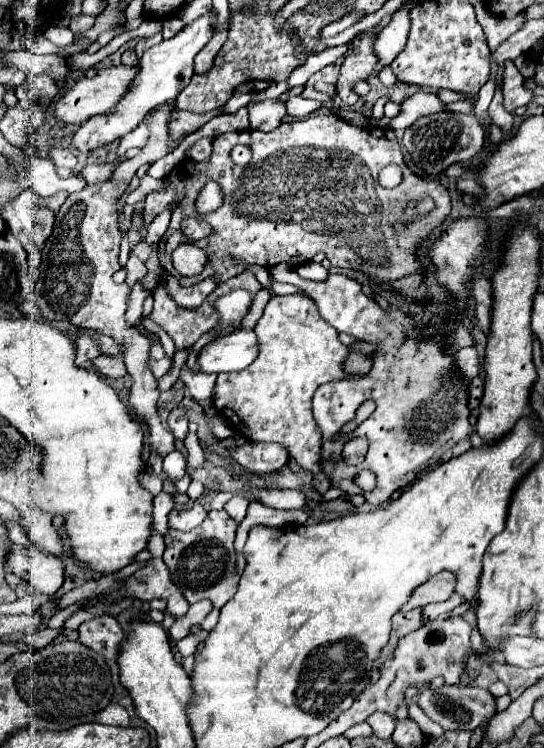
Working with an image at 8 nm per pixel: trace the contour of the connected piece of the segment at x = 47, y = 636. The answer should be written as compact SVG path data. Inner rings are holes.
M41 628L37 634L25 636L25 642L29 642L35 648L45 648L47 644L51 644L55 640L55 636L59 636L63 630L53 630L53 628Z

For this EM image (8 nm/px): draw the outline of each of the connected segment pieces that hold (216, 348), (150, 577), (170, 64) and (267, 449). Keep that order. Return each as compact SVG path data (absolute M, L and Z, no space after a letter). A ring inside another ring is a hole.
M237 330L229 336L217 338L205 346L197 358L203 372L239 372L247 368L259 354L259 342L253 330Z
M153 530L153 536L149 538L149 546L147 546L153 554L153 560L147 562L145 568L137 570L131 578L125 580L123 592L117 592L111 596L111 602L123 600L125 596L135 596L139 600L153 600L153 598L163 598L167 602L167 610L175 616L181 618L183 614L187 614L189 604L185 602L183 594L177 590L177 586L173 586L171 578L169 578L169 570L163 562L163 536L159 536Z
M209 12L209 14L201 16L199 20L191 22L187 28L183 28L175 38L163 40L161 44L149 48L143 54L143 58L139 62L139 72L133 78L131 86L125 92L125 96L121 98L121 102L113 110L109 110L105 114L95 114L93 118L89 118L75 132L71 146L81 152L91 152L91 150L103 148L103 146L123 138L131 130L135 130L151 110L155 110L157 106L161 106L169 100L175 100L177 94L189 84L189 80L193 76L193 58L209 42L211 34L213 34L213 28L211 28L211 12Z
M247 442L239 448L227 448L227 452L237 464L255 474L275 472L291 460L289 450L285 450L285 446L277 446L277 442Z

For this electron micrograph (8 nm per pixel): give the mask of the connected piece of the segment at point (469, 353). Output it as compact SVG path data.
M475 346L455 352L453 358L457 358L457 370L461 370L461 374L465 374L465 378L471 380L471 378L477 376L477 372L479 372L479 358L477 358Z

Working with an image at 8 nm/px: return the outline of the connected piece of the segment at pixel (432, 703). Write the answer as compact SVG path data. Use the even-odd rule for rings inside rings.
M441 686L439 690L429 690L425 688L419 694L419 708L437 724L443 726L443 730L475 730L479 724L483 724L487 718L491 718L495 710L495 698L477 686Z

